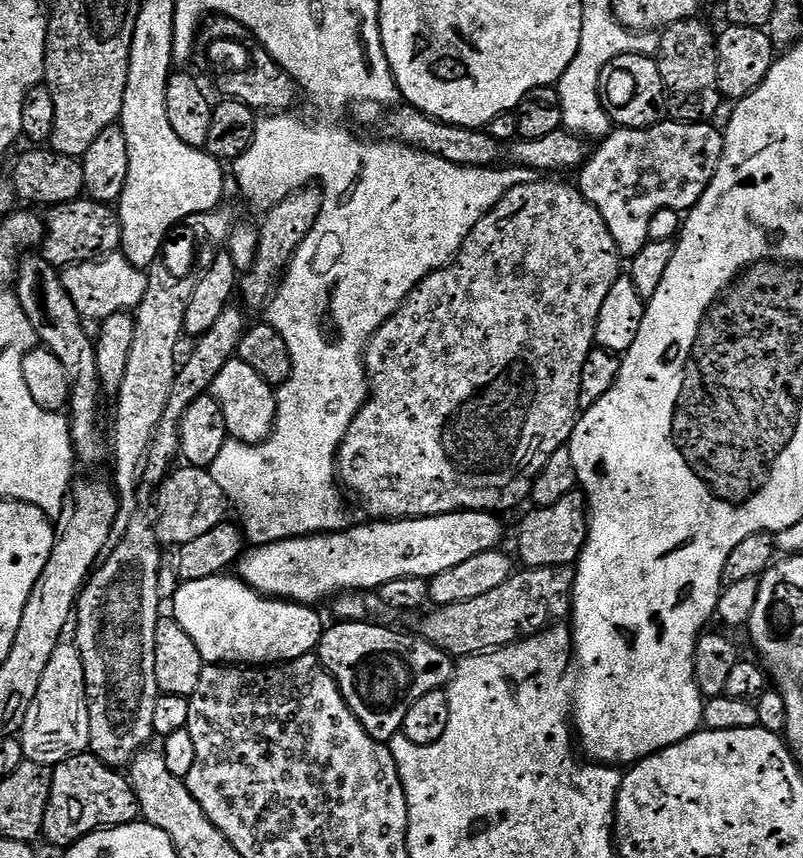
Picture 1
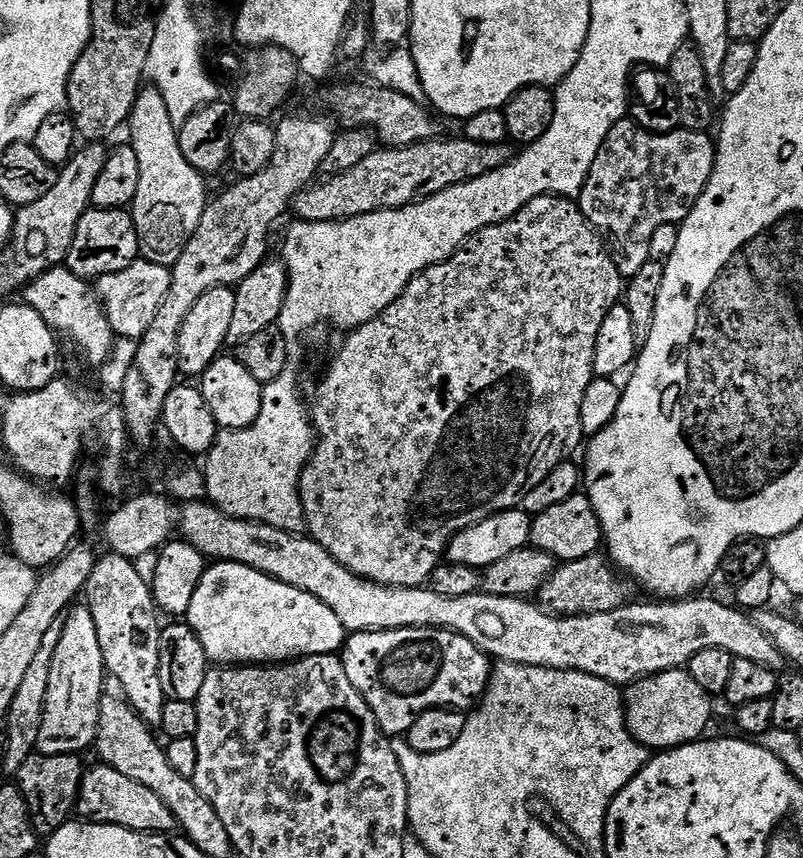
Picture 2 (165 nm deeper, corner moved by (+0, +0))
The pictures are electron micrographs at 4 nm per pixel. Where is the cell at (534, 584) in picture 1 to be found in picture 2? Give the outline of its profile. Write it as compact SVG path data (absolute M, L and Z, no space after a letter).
M595 552L586 558L561 563L538 591L538 600L558 616L594 615L614 611L629 603L625 577L607 555Z

